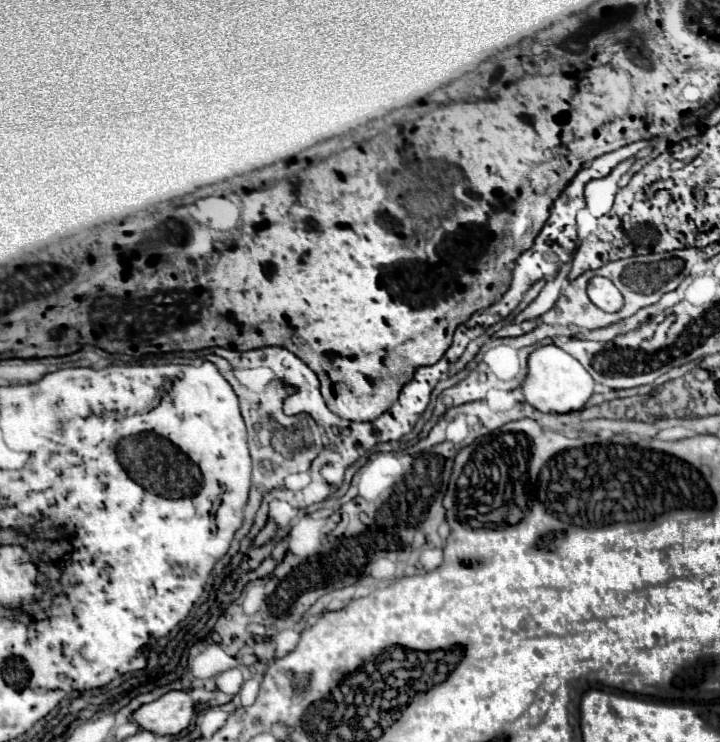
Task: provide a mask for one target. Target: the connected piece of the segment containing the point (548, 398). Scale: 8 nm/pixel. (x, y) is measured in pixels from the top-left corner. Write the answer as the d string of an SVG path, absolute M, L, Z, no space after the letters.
M540 346L528 358L528 376L522 386L522 394L528 404L538 408L540 412L574 412L582 410L588 398L594 394L594 378L588 370L572 358L568 352L558 346Z

